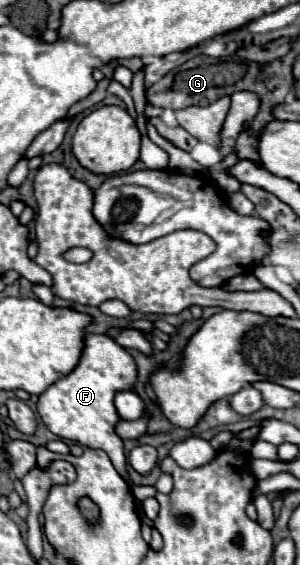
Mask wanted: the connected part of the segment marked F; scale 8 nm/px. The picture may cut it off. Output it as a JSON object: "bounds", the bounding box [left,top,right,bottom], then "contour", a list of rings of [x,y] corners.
{"bounds":[37,334,137,476],"contour":[[[85,334],[85,346],[77,366],[65,376],[49,386],[37,402],[37,412],[43,424],[61,440],[73,440],[87,448],[105,450],[121,476],[127,476],[127,462],[123,452],[123,440],[115,434],[115,424],[119,422],[113,396],[119,390],[133,390],[137,378],[137,366],[133,356],[115,344],[113,338],[103,334]]]}

